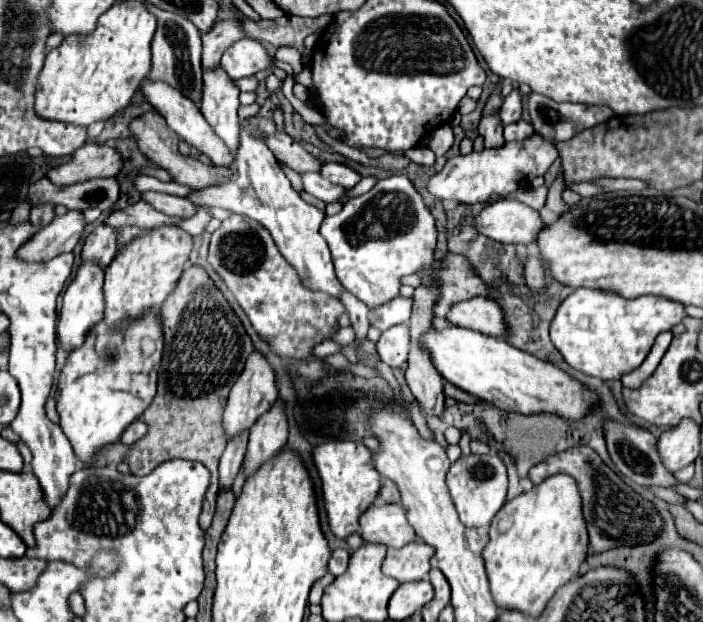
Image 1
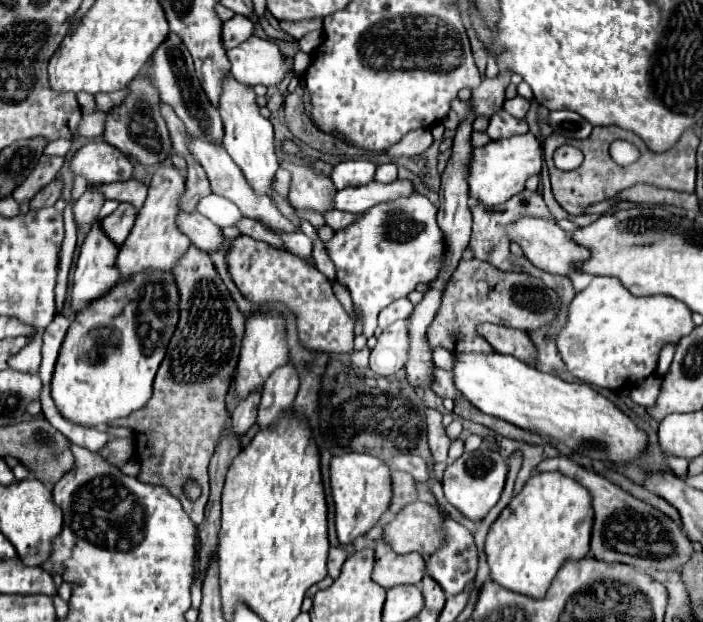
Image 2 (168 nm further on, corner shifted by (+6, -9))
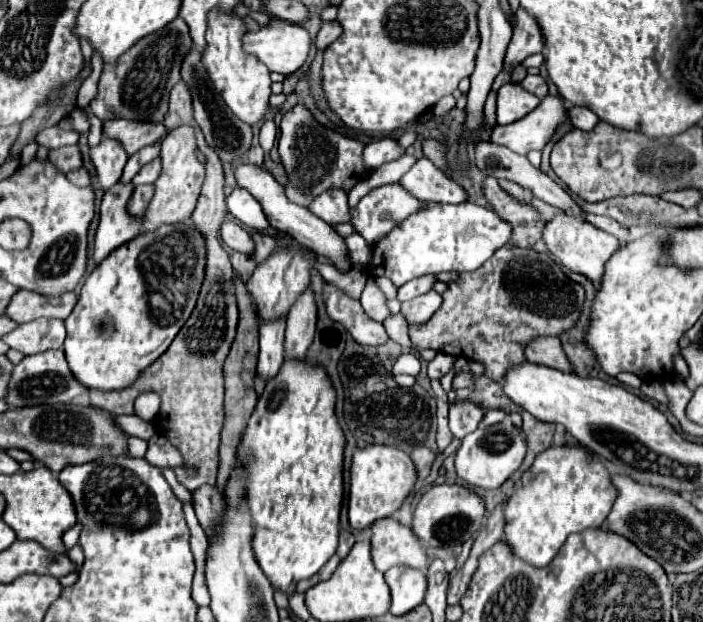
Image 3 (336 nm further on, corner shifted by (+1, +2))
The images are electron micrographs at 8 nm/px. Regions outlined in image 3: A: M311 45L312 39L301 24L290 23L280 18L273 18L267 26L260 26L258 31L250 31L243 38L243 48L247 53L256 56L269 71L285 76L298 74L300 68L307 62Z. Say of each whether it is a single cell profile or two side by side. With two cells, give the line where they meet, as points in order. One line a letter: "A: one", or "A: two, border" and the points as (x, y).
A: one

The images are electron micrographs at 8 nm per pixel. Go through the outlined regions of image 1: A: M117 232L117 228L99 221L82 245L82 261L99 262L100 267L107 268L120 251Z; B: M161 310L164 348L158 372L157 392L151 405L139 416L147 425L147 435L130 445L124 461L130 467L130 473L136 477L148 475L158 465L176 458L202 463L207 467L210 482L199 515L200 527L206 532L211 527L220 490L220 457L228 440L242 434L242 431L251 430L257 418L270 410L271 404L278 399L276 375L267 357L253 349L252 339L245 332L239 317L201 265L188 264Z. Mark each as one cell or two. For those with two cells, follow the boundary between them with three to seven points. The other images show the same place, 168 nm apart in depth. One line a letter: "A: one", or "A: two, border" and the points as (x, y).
A: one
B: two, border (253, 349), (248, 354), (244, 367), (230, 388), (223, 409), (222, 427), (228, 439)

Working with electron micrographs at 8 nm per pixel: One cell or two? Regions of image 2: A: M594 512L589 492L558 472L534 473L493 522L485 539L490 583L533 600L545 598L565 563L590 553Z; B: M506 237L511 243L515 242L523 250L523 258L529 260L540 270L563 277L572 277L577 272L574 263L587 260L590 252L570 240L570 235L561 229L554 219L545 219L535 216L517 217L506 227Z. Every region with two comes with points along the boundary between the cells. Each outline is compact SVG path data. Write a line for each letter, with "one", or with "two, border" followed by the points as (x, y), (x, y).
A: one
B: one

